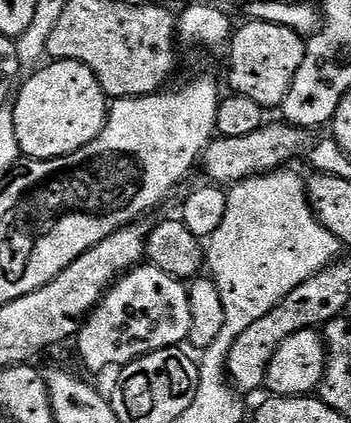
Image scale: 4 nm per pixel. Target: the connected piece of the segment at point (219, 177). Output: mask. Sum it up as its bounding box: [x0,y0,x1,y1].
[202,120,305,184]

